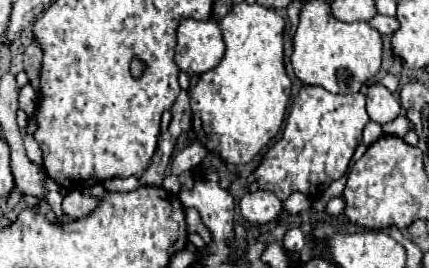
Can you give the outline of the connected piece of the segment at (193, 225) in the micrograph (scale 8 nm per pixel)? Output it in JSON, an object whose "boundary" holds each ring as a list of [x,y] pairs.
{"boundary":[[[187,209],[187,211],[185,211],[185,217],[187,217],[187,229],[189,229],[189,231],[195,231],[195,233],[199,233],[203,239],[211,241],[211,235],[209,235],[207,227],[201,223],[199,213],[197,213],[195,209]]]}

